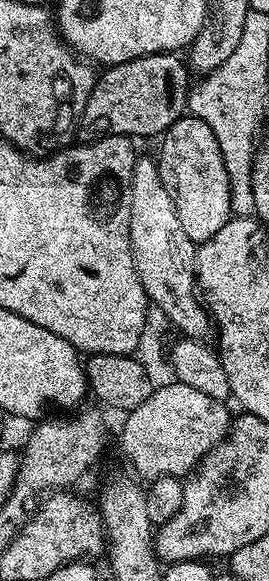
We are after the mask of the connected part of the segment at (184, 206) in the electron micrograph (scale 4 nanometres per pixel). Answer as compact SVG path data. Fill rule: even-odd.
M182 116L169 126L160 142L161 154L156 155L159 176L163 180L163 188L167 188L167 196L171 196L171 204L175 204L175 216L179 216L183 232L187 232L194 244L211 240L211 236L215 236L215 232L219 232L219 228L223 228L223 224L227 224L233 214L227 164L223 164L223 152L219 150L219 140L215 140L215 132L211 132L211 128L203 124L203 120Z

